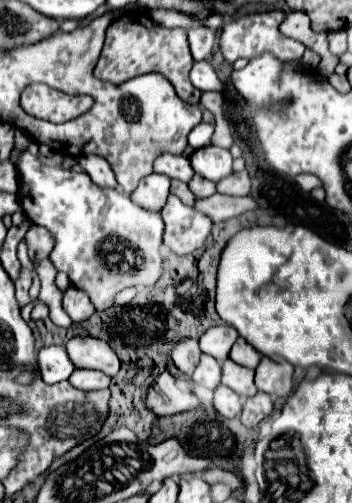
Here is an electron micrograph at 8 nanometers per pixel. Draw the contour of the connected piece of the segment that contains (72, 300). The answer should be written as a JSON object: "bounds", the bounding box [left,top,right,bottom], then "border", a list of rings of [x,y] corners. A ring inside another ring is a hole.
{"bounds":[63,286,95,322],"border":[[[73,286],[63,294],[63,308],[73,322],[83,322],[95,312],[95,306],[91,304],[89,296],[83,290]]]}

